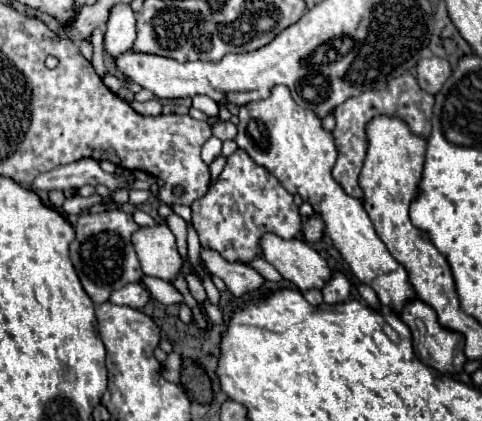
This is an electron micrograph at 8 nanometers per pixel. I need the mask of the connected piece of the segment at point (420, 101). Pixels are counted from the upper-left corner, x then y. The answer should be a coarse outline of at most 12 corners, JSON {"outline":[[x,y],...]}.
{"outline":[[412,74],[334,110],[338,160],[332,178],[364,200],[358,184],[368,150],[366,124],[400,118],[430,136],[434,96]]}

